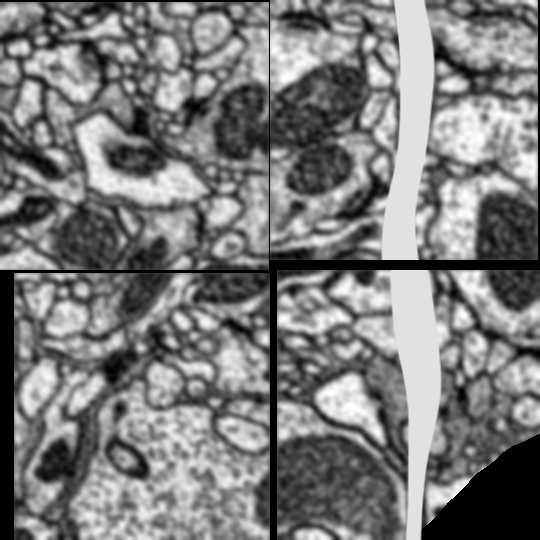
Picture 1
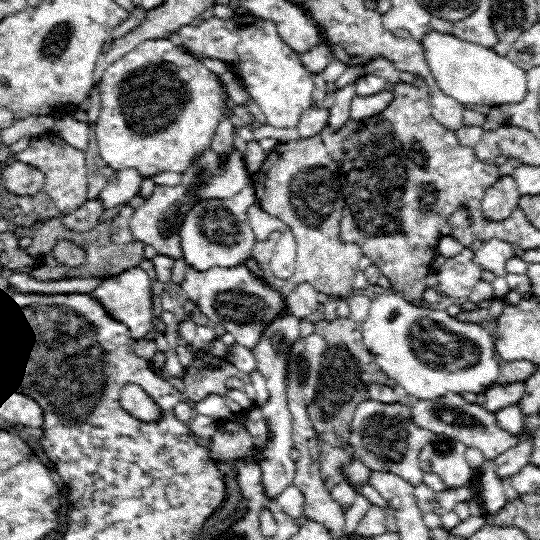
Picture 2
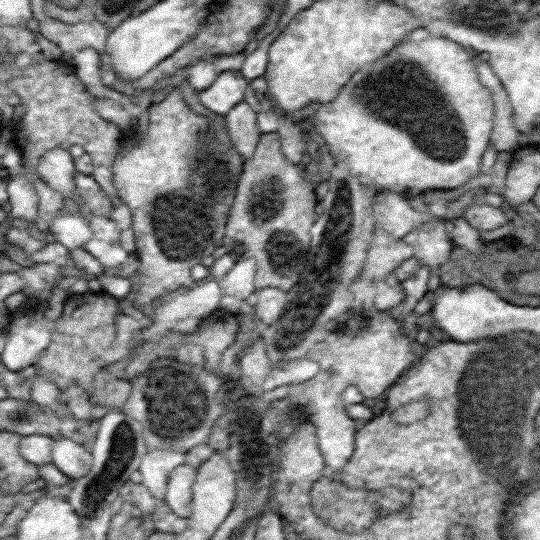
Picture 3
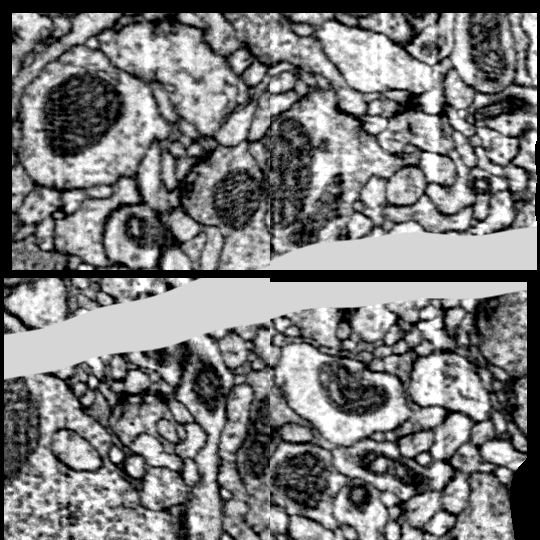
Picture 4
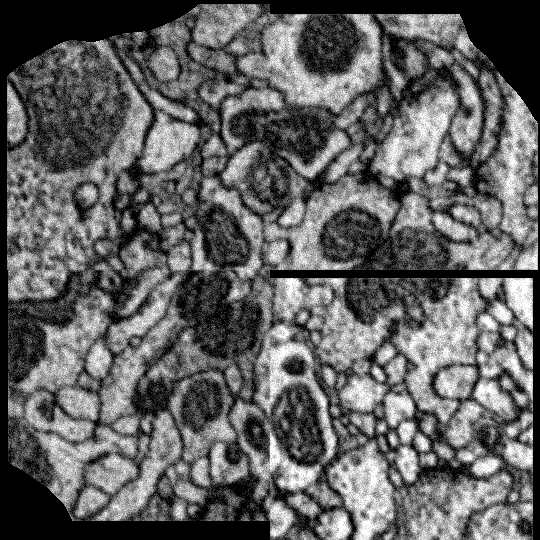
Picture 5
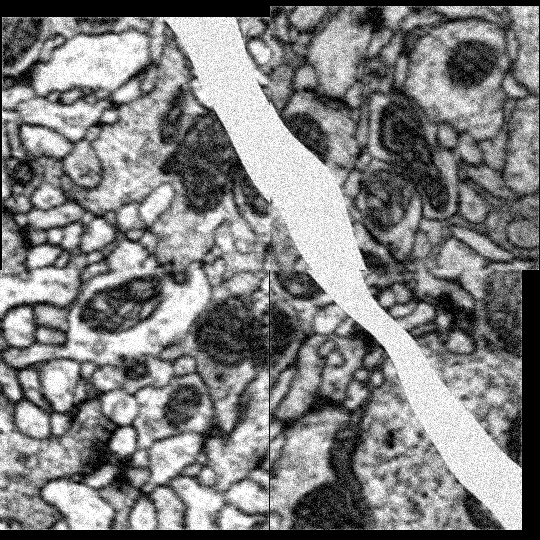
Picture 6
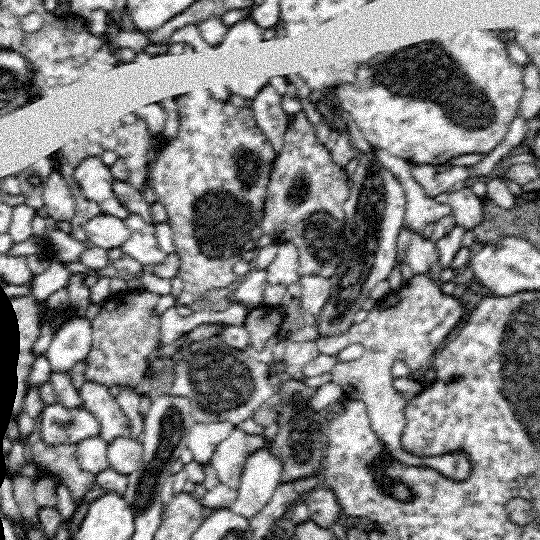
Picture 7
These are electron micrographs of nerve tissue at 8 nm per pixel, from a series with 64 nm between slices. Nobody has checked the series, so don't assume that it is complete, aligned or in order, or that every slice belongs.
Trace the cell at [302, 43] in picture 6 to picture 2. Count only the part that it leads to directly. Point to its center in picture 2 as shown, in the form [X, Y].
[321, 86]

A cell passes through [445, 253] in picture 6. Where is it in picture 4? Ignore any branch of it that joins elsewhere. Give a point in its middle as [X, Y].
[43, 305]

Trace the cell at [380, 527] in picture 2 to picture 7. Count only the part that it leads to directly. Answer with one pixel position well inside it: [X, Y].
[227, 460]

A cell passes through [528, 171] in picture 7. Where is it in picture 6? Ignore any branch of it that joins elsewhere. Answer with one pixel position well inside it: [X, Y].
[468, 149]

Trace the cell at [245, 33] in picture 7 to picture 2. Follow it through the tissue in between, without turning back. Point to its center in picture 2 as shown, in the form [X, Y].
[363, 107]

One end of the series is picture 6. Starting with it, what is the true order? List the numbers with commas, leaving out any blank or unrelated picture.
6, 5, 2, 4, 1, 3, 7

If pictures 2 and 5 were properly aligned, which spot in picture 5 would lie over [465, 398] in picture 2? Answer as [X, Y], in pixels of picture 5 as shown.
[270, 471]

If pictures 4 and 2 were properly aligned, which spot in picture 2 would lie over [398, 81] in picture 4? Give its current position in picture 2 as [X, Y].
[492, 89]

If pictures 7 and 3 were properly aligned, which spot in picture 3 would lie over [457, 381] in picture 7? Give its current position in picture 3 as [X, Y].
[411, 415]

